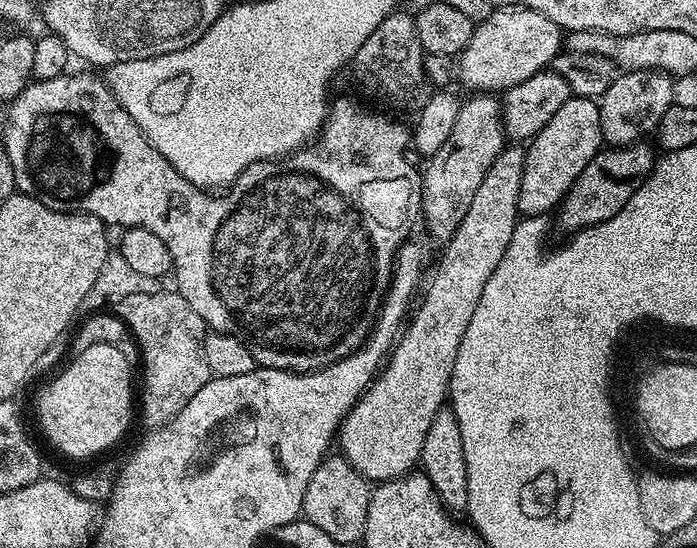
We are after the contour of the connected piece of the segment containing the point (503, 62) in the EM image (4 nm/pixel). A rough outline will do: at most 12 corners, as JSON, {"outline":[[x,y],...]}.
{"outline":[[496,8],[458,57],[468,90],[500,94],[545,71],[562,30]]}

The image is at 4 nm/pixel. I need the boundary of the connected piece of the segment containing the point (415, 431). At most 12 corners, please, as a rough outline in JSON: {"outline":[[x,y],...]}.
{"outline":[[526,148],[494,158],[410,323],[340,423],[369,482],[407,476],[514,238]]}

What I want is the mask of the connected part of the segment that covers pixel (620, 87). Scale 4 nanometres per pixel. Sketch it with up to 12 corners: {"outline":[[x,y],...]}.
{"outline":[[621,71],[598,100],[604,144],[655,133],[674,103],[665,72]]}

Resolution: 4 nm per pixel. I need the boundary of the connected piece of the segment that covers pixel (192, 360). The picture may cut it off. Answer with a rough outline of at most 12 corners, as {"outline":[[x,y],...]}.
{"outline":[[175,290],[114,306],[144,364],[138,412],[168,424],[213,379]]}

